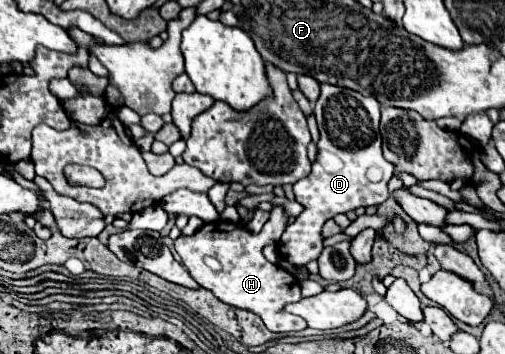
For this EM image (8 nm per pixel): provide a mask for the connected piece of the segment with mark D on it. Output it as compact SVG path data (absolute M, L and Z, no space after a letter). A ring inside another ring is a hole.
M322 84L314 114L320 128L318 158L310 176L294 184L294 196L306 210L284 230L278 244L280 256L294 266L308 264L320 256L324 248L322 226L328 218L358 206L382 204L388 198L386 184L394 176L394 166L382 156L378 132L380 102L376 98L364 98L356 90L344 90L342 86Z

